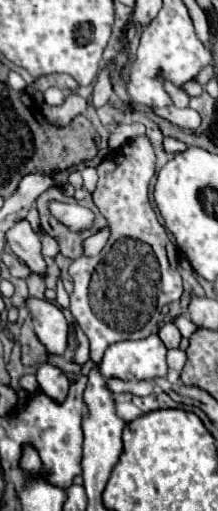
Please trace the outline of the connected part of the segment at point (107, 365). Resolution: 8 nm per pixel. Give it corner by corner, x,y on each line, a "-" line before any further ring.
151,334
143,340
125,340
107,348
101,364
88,360
80,373
87,376
91,368
101,368
101,374
111,380
127,380
127,376
135,376
137,380
153,380
159,376
167,376
167,348
159,340
157,334

